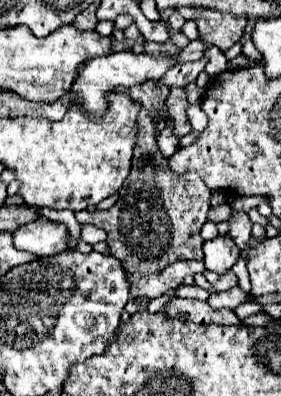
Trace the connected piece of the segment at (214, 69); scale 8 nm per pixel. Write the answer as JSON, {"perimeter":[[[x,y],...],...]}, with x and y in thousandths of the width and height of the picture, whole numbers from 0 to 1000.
{"perimeter":[[[740,114],[740,124],[726,129],[726,149],[740,149],[726,179],[733,179],[747,194],[783,189],[783,184],[804,179],[804,169],[811,169],[811,149],[797,144],[797,134],[790,134],[776,119]]]}

